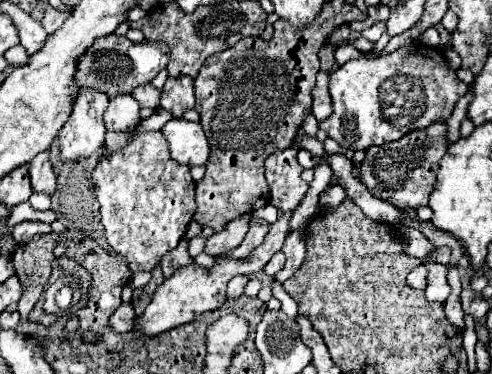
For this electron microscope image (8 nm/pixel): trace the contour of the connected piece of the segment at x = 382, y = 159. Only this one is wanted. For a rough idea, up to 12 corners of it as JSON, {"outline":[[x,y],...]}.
{"outline":[[445,123],[371,147],[361,183],[395,207],[427,205]]}

